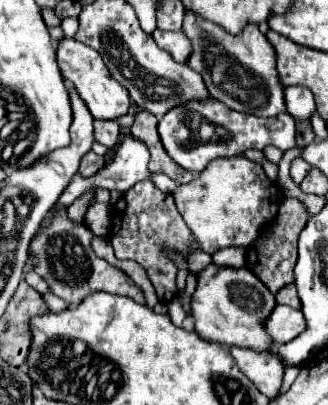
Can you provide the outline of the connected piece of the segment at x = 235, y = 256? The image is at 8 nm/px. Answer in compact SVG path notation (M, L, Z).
M225 248L211 256L215 266L227 266L227 268L243 268L245 266L245 250L243 248Z

